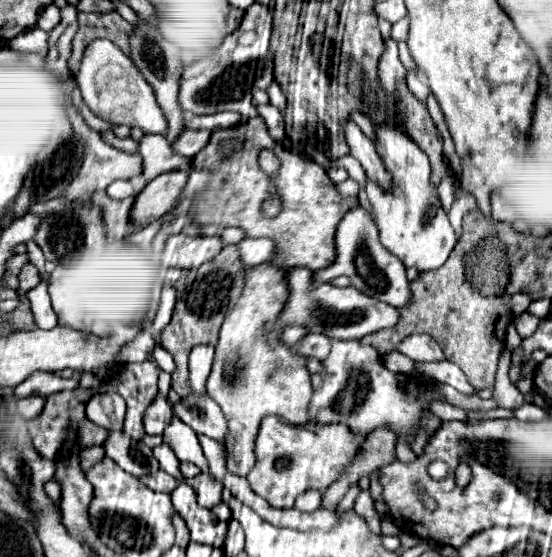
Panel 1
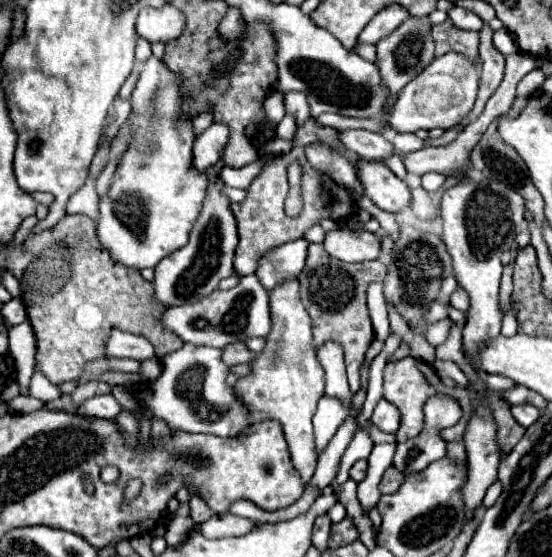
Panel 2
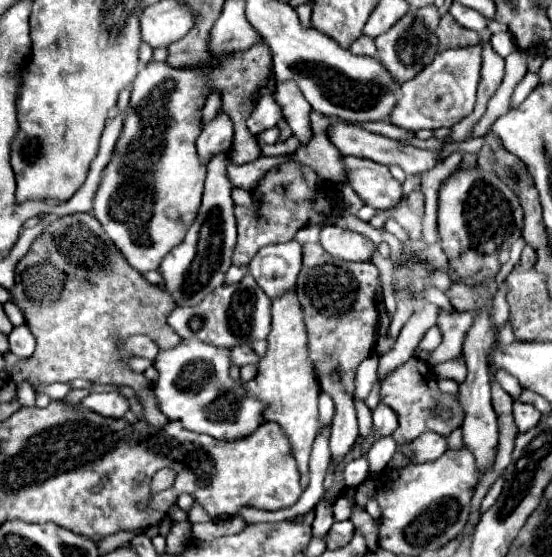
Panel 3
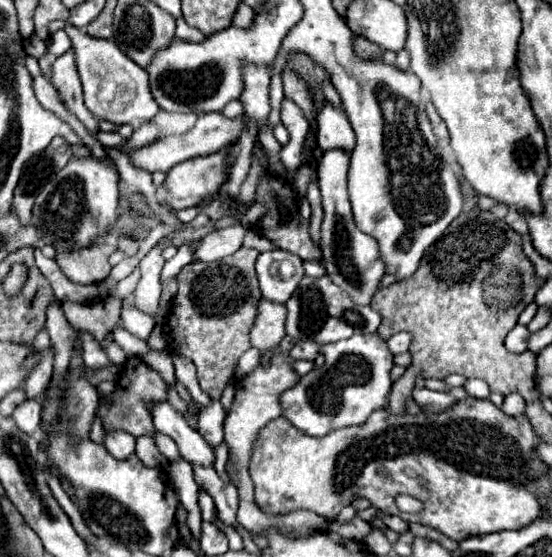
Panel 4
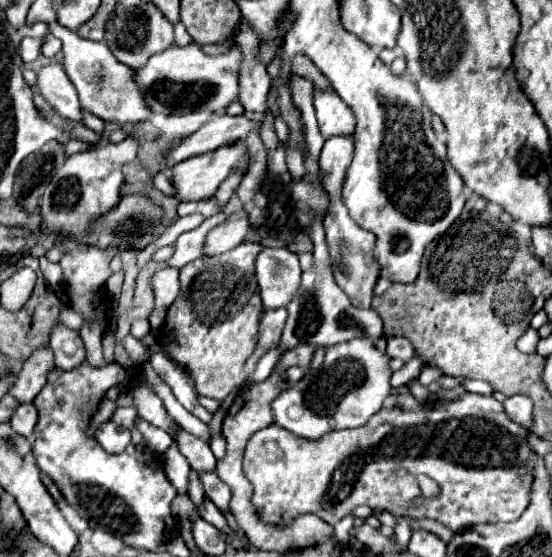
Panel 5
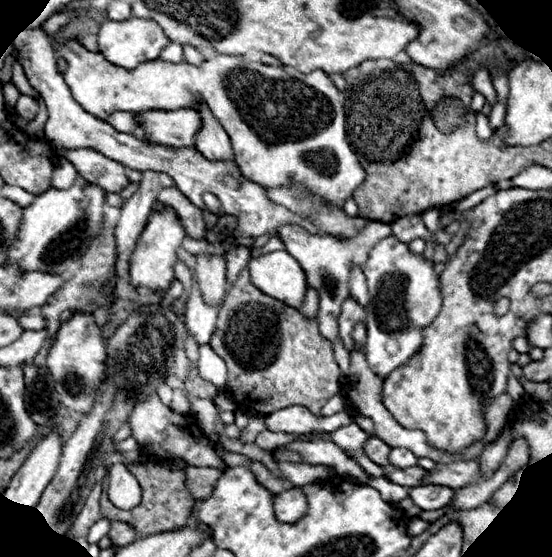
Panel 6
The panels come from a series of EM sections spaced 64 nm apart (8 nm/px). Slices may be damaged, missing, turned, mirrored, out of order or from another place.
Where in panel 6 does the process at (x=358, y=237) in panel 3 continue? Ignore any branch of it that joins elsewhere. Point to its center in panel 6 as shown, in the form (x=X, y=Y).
(x=212, y=271)

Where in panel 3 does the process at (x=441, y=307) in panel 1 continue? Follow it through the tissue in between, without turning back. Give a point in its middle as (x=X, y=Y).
(x=79, y=297)

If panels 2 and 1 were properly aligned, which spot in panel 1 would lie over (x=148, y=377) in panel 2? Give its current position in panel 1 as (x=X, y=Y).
(x=396, y=371)

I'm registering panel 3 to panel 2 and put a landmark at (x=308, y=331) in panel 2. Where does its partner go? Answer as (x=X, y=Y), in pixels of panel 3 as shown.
(x=308, y=331)

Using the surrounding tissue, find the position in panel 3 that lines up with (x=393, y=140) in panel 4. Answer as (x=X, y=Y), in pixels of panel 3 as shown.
(x=159, y=137)

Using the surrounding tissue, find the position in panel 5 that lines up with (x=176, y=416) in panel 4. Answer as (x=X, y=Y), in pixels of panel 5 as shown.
(x=175, y=418)

